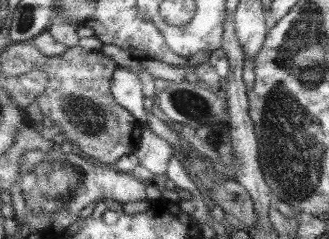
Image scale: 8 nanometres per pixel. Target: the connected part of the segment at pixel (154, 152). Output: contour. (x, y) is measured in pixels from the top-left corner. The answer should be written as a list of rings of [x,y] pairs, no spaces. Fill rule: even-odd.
[[[144,123],[133,154],[137,157],[138,165],[146,170],[148,177],[162,175],[168,159],[174,153],[174,148],[163,138],[156,136]]]

